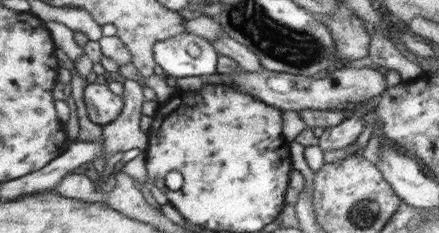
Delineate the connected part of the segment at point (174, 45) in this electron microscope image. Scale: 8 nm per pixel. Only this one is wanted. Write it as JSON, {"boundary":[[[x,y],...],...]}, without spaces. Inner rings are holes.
{"boundary":[[[180,33],[175,37],[155,44],[155,62],[167,76],[177,78],[208,77],[215,74],[215,47],[207,39],[190,33]]]}

